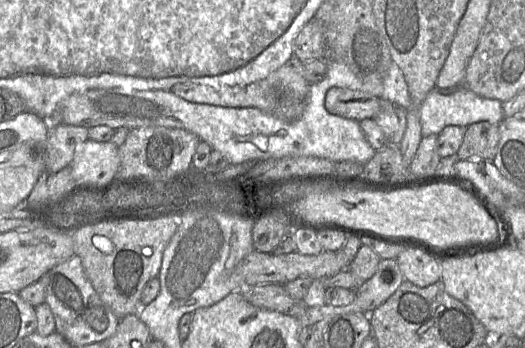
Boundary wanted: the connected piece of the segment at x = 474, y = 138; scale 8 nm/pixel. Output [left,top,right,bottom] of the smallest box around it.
[457,121,499,160]

